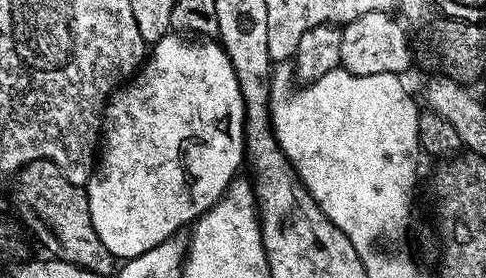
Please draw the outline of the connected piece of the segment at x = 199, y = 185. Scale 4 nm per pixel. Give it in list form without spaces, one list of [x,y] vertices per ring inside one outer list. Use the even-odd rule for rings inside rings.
[[[166,35],[156,42],[152,46],[147,60],[137,70],[132,80],[114,89],[108,103],[105,104],[103,136],[99,141],[99,160],[84,186],[84,191],[87,194],[87,203],[91,211],[91,223],[95,227],[95,235],[99,235],[103,247],[107,247],[107,251],[111,251],[111,255],[115,259],[128,259],[135,255],[143,255],[143,251],[151,251],[155,247],[159,247],[159,243],[163,243],[163,239],[192,226],[197,218],[202,217],[224,195],[233,178],[238,176],[240,169],[237,168],[240,167],[241,161],[243,165],[247,157],[245,148],[245,103],[241,94],[239,79],[235,77],[235,67],[231,65],[229,56],[225,54],[225,48],[213,39],[184,41],[181,37],[184,36]]]

